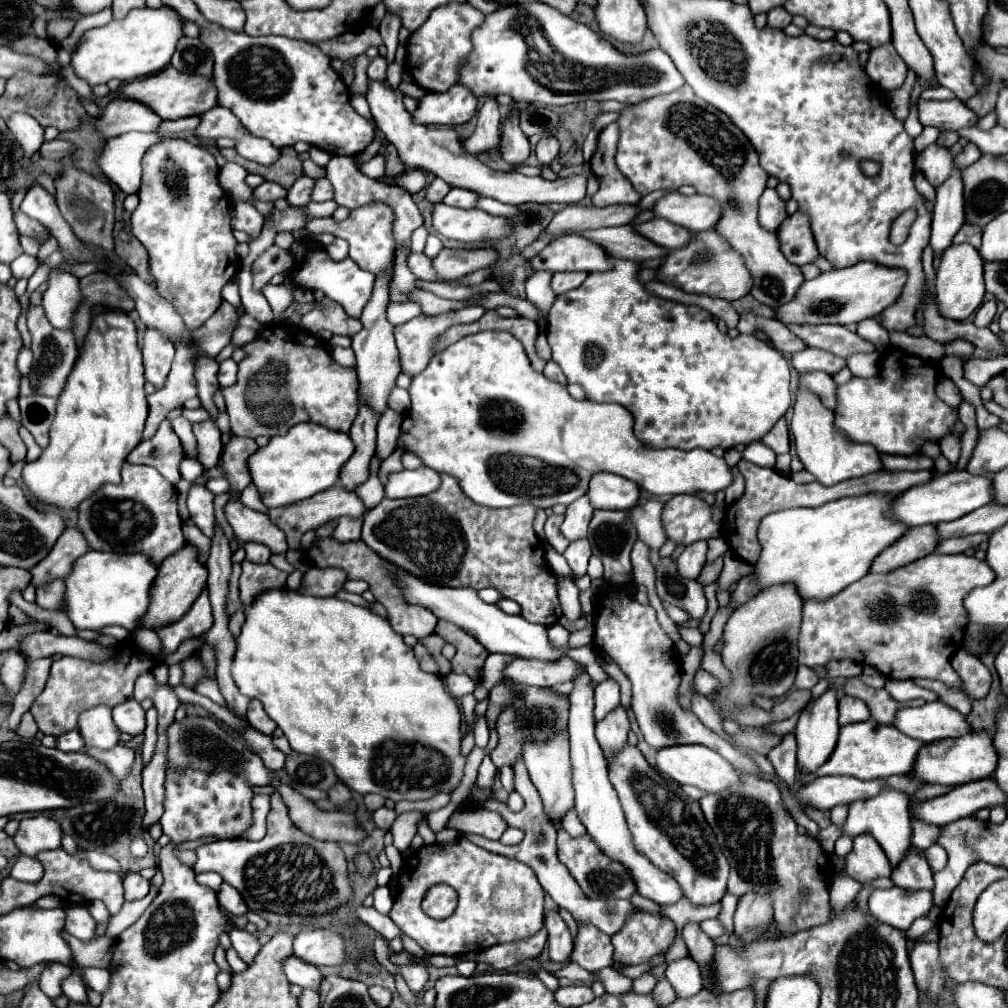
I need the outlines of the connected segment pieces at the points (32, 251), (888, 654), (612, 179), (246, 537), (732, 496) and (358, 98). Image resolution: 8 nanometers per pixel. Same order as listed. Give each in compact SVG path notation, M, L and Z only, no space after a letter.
M20 235L20 245L24 249L24 253L36 257L38 255L38 249L42 245L42 241L38 241L38 237L26 237L26 235Z
M932 553L928 557L922 557L906 567L900 567L892 573L886 573L886 575L866 575L862 577L860 581L852 583L850 587L846 587L844 591L840 591L838 595L830 597L828 601L824 603L818 603L818 601L806 601L804 607L802 607L802 625L800 625L800 635L798 635L798 663L800 665L806 665L806 667L822 667L826 665L830 659L852 659L852 661L858 661L858 663L868 663L872 667L876 667L884 677L888 679L936 679L936 681L942 681L946 683L948 687L952 689L962 689L962 681L958 677L958 673L952 669L950 665L950 657L960 649L960 643L964 639L964 627L968 623L968 613L964 609L964 597L974 589L974 587L982 587L982 585L990 585L994 581L996 573L990 569L990 565L986 561L978 561L976 557L968 557L968 555L938 555L938 553Z
M612 123L600 131L598 149L590 161L592 173L600 181L600 189L592 197L592 203L596 207L634 205L640 201L640 195L634 191L630 181L626 181L626 175L620 173L618 165L614 163L616 143L618 143L618 127Z
M230 501L224 505L224 515L234 529L234 535L238 541L248 543L262 543L266 545L272 553L286 553L286 535L282 529L278 529L266 513L258 513L254 509L244 507L240 501Z
M732 467L732 473L734 473L734 483L724 491L726 493L726 505L730 505L730 503L734 503L738 497L742 497L742 493L744 493L744 477L738 473L738 469L736 467Z
M352 95L350 99L350 103L353 108L363 117L372 120L372 114L370 112L369 105L366 101L365 95Z

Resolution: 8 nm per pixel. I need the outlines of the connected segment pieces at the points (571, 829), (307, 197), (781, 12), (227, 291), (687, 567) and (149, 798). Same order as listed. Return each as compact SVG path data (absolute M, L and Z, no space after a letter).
M572 807L572 809L566 813L566 817L562 819L562 827L564 827L572 837L580 837L580 835L586 833L584 825L578 821L578 815L576 815L576 809L574 809L574 807Z
M303 175L288 190L287 201L293 206L306 205L311 201L311 192L313 190L315 180Z
M774 7L768 11L768 25L776 27L776 29L784 29L786 25L790 25L792 15L784 9L784 7Z
M226 283L226 285L224 285L224 301L228 301L230 305L234 305L234 311L236 311L236 323L234 323L234 329L238 329L240 319L242 319L242 313L240 313L240 295L238 295L236 283Z
M696 541L696 543L688 545L678 557L680 575L682 577L698 577L706 563L706 551L708 551L706 541Z
M166 751L154 753L146 769L142 771L144 777L144 795L146 795L146 815L144 827L148 829L150 823L158 821L162 815L162 797L164 797L164 775L166 775Z

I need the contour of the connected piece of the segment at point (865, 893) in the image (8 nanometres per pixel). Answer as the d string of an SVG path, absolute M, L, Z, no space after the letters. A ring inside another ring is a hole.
M872 835L854 837L854 847L846 855L846 875L862 883L862 889L854 901L860 910L868 912L867 901L872 891L868 881L874 877L888 877L890 871L892 865Z

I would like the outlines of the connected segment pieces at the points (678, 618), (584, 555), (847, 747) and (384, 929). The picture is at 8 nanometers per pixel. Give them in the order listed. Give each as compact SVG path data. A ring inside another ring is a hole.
M662 601L662 603L666 605L666 611L668 611L668 615L670 615L670 619L672 619L674 623L684 623L684 621L690 621L690 619L692 619L686 611L682 611L682 609L678 609L678 607L666 603L666 601Z
M586 539L582 541L572 541L568 545L568 549L564 551L564 557L566 561L570 563L572 571L576 577L582 577L586 573L586 567L588 567L588 559L590 559L590 543Z
M872 719L862 723L850 723L846 727L840 727L836 749L832 751L830 759L814 773L806 773L804 769L798 769L798 781L802 785L810 783L816 777L824 775L850 775L864 781L872 781L874 777L890 777L890 775L902 775L908 773L914 765L916 753L922 747L922 741L916 741L904 733L900 733L892 725L880 725Z
M356 907L356 915L360 921L368 923L372 929L376 929L380 935L384 935L388 941L394 939L394 937L400 937L400 929L394 925L394 921L388 917L388 915L382 915L378 913L374 907Z

